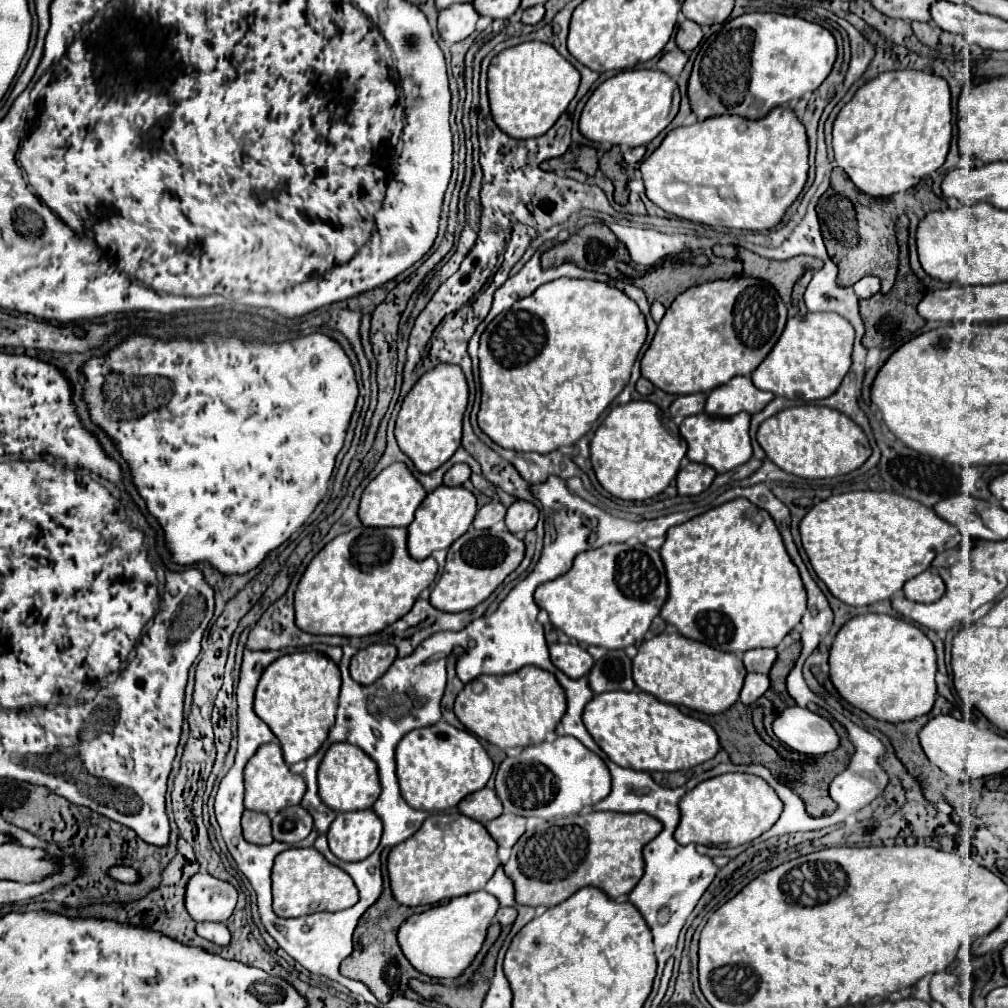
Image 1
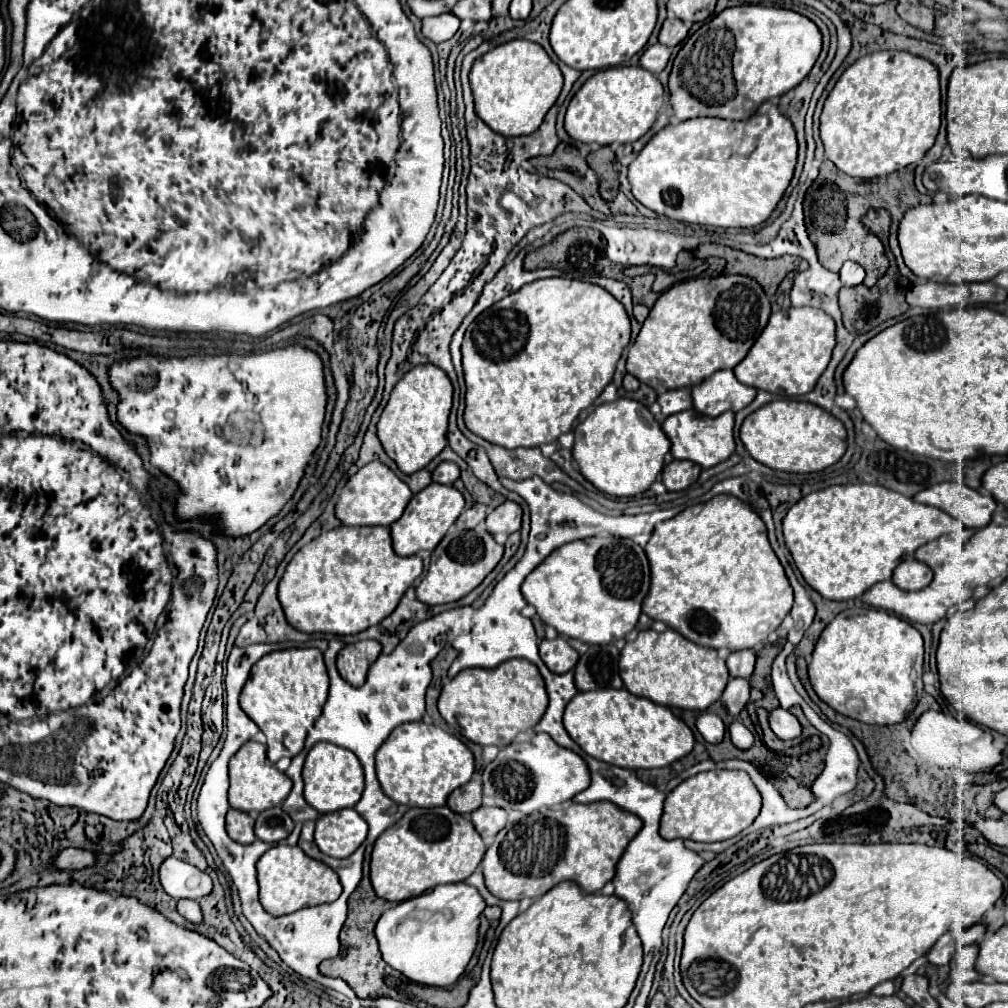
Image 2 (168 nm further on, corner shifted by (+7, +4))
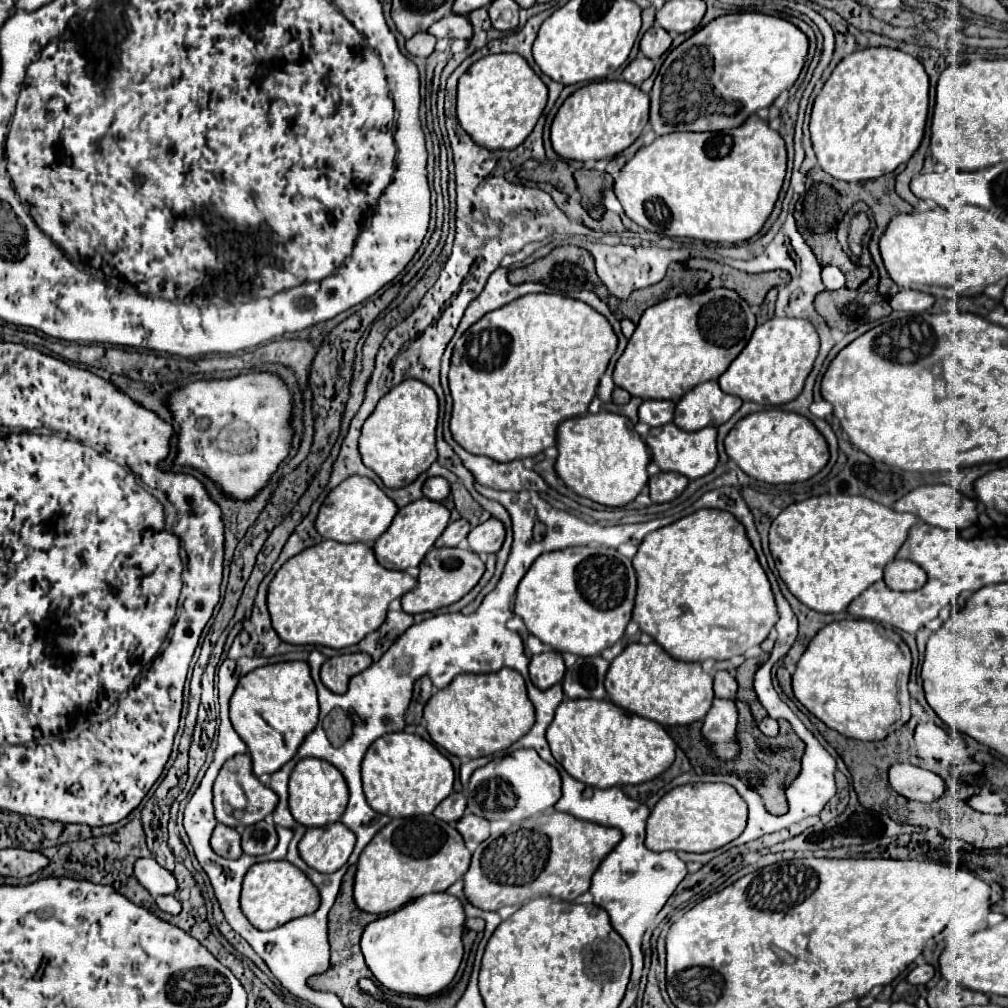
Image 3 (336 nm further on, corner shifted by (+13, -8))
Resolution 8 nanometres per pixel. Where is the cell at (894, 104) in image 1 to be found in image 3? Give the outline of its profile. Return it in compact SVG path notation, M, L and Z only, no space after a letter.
M887 46L847 54L813 102L809 130L819 166L845 182L873 180L893 172L919 148L927 110L929 78L915 56Z

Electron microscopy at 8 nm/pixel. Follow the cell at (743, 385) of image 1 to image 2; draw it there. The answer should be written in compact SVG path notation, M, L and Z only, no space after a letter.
M719 370L699 386L693 386L691 396L693 396L693 408L699 414L715 418L727 410L731 412L743 410L755 400L757 390L741 384L735 378L733 370Z

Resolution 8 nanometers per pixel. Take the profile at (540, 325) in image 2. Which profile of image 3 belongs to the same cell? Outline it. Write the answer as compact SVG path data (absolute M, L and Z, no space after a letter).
M529 294L529 296L521 296L515 302L493 310L491 314L485 314L485 318L481 318L479 322L475 322L455 344L453 348L453 356L451 356L451 370L449 370L449 390L453 396L453 412L451 412L451 436L455 442L459 442L459 446L463 446L467 452L477 454L477 456L489 456L495 462L509 462L509 460L521 460L527 456L537 456L541 454L545 448L555 446L555 430L559 426L559 422L573 418L573 416L581 416L587 412L589 402L595 398L597 394L597 384L613 356L613 352L617 350L617 336L611 328L611 324L607 322L605 316L601 316L597 310L593 310L591 306L587 306L585 302L573 300L573 298L563 298L559 294Z

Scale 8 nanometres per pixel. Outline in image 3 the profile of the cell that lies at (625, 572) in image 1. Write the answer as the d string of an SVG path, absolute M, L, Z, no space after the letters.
M575 546L555 552L541 554L517 588L517 600L513 612L525 622L529 634L537 636L543 644L549 644L557 652L571 652L575 656L589 657L601 654L601 650L611 648L625 632L631 620L631 610L635 604L637 576L629 558L619 554L615 548L607 546Z

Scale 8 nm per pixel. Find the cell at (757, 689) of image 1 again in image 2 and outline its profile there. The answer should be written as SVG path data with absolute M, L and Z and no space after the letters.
M731 678L729 680L729 684L727 684L727 688L721 696L721 700L723 700L725 708L729 710L729 714L737 716L743 710L743 706L749 700L749 690L751 690L751 686L749 686L747 678Z

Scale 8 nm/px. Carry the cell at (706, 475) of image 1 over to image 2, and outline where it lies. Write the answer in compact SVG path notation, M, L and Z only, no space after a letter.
M673 460L663 468L663 484L667 490L677 492L689 488L693 482L697 482L701 474L701 466L689 462L689 460Z

